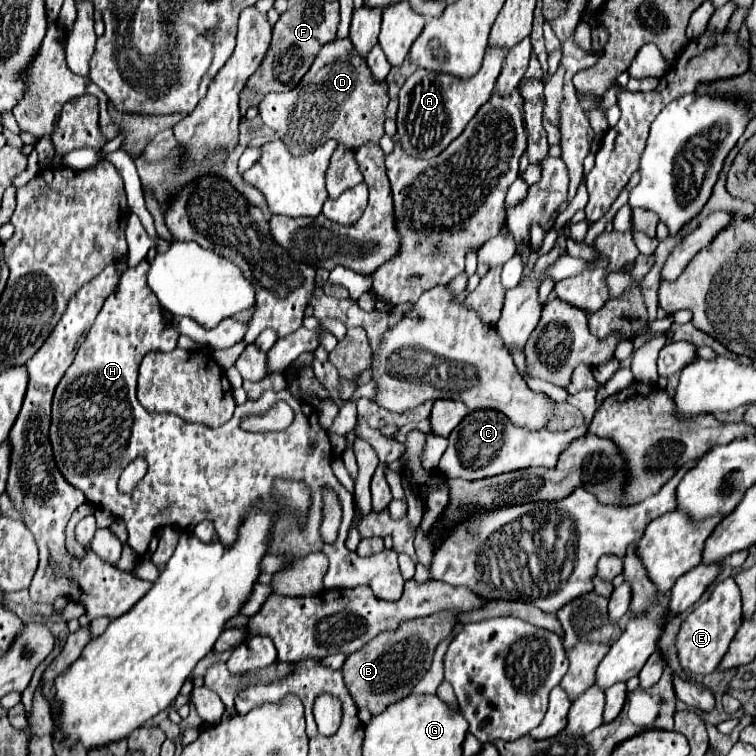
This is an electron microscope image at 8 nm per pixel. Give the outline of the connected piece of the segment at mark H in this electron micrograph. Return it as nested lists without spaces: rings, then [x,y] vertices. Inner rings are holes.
[[[141,261],[135,269],[123,271],[117,289],[105,299],[103,309],[99,311],[91,331],[87,333],[85,341],[81,343],[81,347],[75,355],[75,361],[65,371],[63,379],[59,381],[57,389],[55,389],[53,413],[51,413],[51,443],[53,443],[53,451],[55,451],[55,459],[59,463],[59,469],[63,471],[67,481],[71,481],[75,487],[79,487],[85,493],[89,503],[111,511],[117,519],[123,519],[123,523],[129,531],[127,543],[135,549],[137,555],[143,555],[147,551],[153,531],[157,527],[177,525],[183,531],[187,531],[187,529],[193,531],[193,527],[197,523],[201,523],[203,519],[209,519],[215,523],[215,529],[217,529],[217,535],[219,535],[223,547],[233,547],[235,539],[239,537],[239,523],[243,523],[243,517],[251,511],[251,505],[259,503],[261,499],[263,501],[273,499],[271,491],[275,487],[275,479],[305,483],[311,491],[311,507],[309,507],[305,527],[299,525],[295,511],[289,511],[283,505],[279,505],[279,509],[273,509],[277,513],[273,513],[275,521],[273,521],[271,535],[269,535],[269,539],[271,539],[269,553],[285,557],[287,559],[285,571],[287,571],[287,569],[291,569],[291,565],[295,561],[303,559],[305,555],[309,555],[313,551],[321,551],[329,559],[329,569],[323,577],[323,589],[345,589],[345,587],[369,585],[379,599],[387,599],[387,601],[399,599],[403,593],[403,577],[401,577],[401,571],[397,565],[397,553],[393,549],[385,549],[383,553],[371,555],[371,557],[359,557],[357,551],[349,551],[345,547],[351,517],[355,515],[353,495],[339,483],[339,479],[335,477],[335,473],[331,469],[333,447],[329,443],[327,431],[317,423],[317,419],[315,419],[317,411],[311,405],[307,405],[299,399],[293,399],[285,389],[279,393],[267,391],[267,395],[263,395],[263,399],[237,405],[233,419],[229,419],[225,425],[221,425],[217,429],[187,423],[173,413],[149,413],[147,409],[141,407],[141,403],[137,401],[137,369],[139,369],[141,359],[149,351],[173,351],[177,345],[177,337],[179,337],[179,331],[169,329],[169,323],[163,321],[163,307],[159,307],[159,299],[155,299],[155,293],[147,287],[147,271],[149,271],[147,261]],[[277,401],[287,401],[291,405],[291,409],[295,411],[295,421],[285,431],[249,433],[249,431],[241,429],[243,417],[265,415]],[[137,457],[143,457],[147,461],[147,465],[149,465],[147,475],[139,481],[135,491],[119,493],[117,477],[123,473],[127,463]],[[327,477],[331,477],[331,487],[337,491],[341,505],[343,505],[343,521],[341,521],[339,537],[331,545],[323,543],[323,539],[319,537],[319,517],[321,517],[319,487],[327,481]]]

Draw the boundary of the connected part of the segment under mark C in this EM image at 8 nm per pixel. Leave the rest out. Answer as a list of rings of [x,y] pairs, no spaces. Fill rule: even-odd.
[[[477,409],[465,415],[465,419],[451,431],[449,447],[439,461],[443,475],[463,477],[463,479],[481,479],[493,477],[499,473],[525,469],[525,467],[555,467],[559,453],[571,439],[587,433],[587,425],[563,431],[563,433],[533,433],[525,427],[513,425],[501,411],[495,409]]]

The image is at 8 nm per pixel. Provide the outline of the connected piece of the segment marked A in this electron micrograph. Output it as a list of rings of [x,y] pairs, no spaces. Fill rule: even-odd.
[[[489,47],[483,59],[483,67],[471,79],[457,79],[451,75],[417,69],[399,91],[399,111],[397,111],[397,135],[395,141],[407,151],[409,157],[435,157],[439,155],[477,113],[481,105],[491,99],[495,79],[499,77],[503,59],[507,51],[499,47]]]

